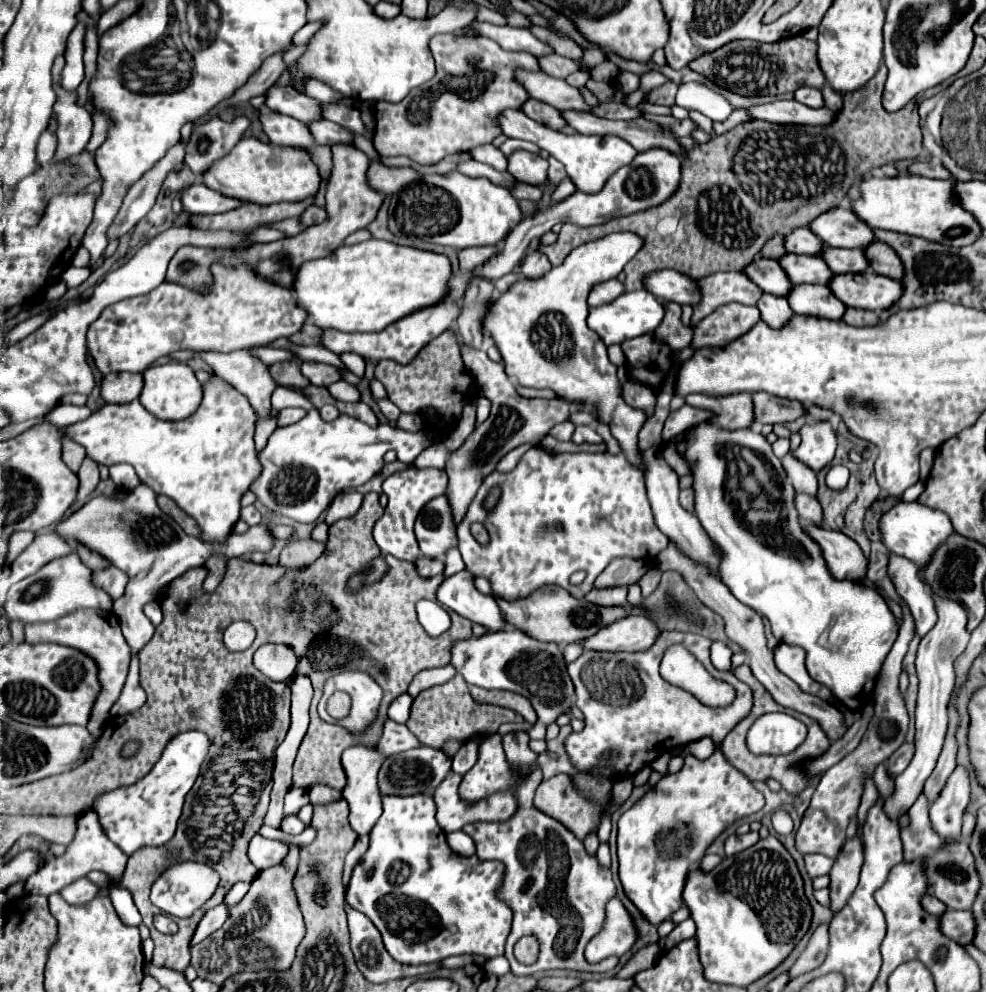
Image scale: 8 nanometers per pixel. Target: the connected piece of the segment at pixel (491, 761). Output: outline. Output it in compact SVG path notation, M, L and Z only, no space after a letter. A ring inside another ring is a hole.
M496 733L486 739L478 749L476 765L462 777L460 797L468 803L482 801L492 793L516 789L518 809L508 821L464 825L476 843L476 855L480 859L498 859L506 865L506 881L500 889L500 897L512 907L514 921L506 941L506 959L510 961L514 975L532 975L548 969L592 971L604 973L618 965L618 957L610 955L606 961L588 963L584 949L604 925L604 907L616 895L610 869L602 869L594 857L590 857L582 845L562 823L538 811L532 803L534 787L542 783L542 769L530 769L528 773L514 771L508 765L502 749L502 735ZM522 935L534 935L540 941L540 957L534 965L522 965L514 959L514 945Z

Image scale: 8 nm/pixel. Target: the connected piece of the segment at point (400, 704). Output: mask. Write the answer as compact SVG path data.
M408 693L400 695L388 709L388 717L396 723L406 723L408 721L408 713L410 713L410 703L412 703L412 697Z

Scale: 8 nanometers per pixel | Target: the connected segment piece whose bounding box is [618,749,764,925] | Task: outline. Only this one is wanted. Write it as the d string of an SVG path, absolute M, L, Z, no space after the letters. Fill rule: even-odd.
M714 749L708 759L698 759L686 753L678 773L664 775L656 787L646 791L618 819L620 881L626 895L650 923L660 925L682 907L684 877L688 877L688 869L702 861L706 849L722 831L738 819L758 813L762 807L762 793L754 789L740 769L728 765L728 759L720 749ZM700 825L704 825L704 833L700 831ZM660 839L682 839L682 855L672 857L670 849L664 849Z

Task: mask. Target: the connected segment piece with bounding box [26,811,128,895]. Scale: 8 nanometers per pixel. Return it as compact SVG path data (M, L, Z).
M88 811L78 819L78 833L76 833L74 841L68 845L68 851L62 857L56 857L54 861L46 861L46 865L38 873L28 877L26 891L48 895L48 893L60 891L62 887L74 883L76 879L88 875L94 869L104 871L104 873L108 873L108 877L112 881L118 881L126 869L126 863L128 863L126 853L120 853L120 849L116 849L116 845L112 845L112 841L108 841L108 835L104 833L104 827L100 825L96 813Z

